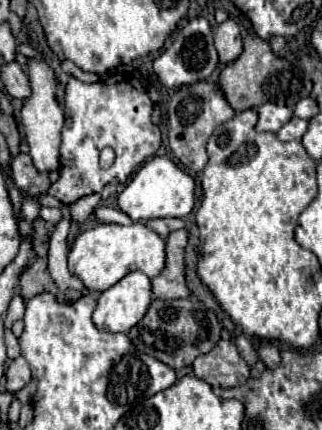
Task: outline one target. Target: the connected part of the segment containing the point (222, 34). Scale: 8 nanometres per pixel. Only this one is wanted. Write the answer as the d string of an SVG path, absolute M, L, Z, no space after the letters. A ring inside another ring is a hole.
M228 19L214 29L214 47L218 51L220 65L232 63L242 53L242 37L238 25Z

